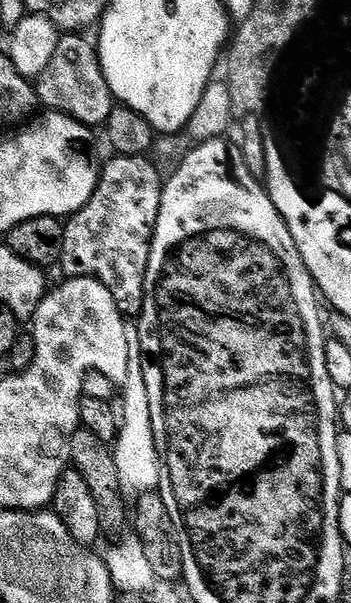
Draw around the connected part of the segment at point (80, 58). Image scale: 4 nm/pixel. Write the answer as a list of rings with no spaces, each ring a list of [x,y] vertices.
[[[64,34],[59,37],[59,44],[53,60],[44,73],[35,81],[35,90],[39,103],[56,114],[63,114],[77,120],[85,128],[93,130],[107,125],[114,107],[110,86],[100,68],[100,57],[95,43],[83,40],[76,34]]]

